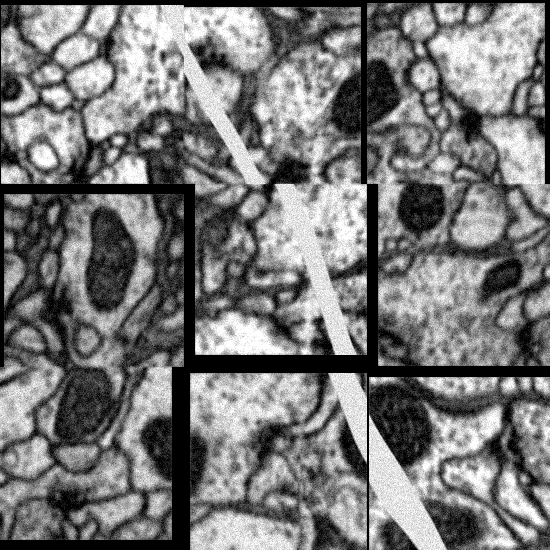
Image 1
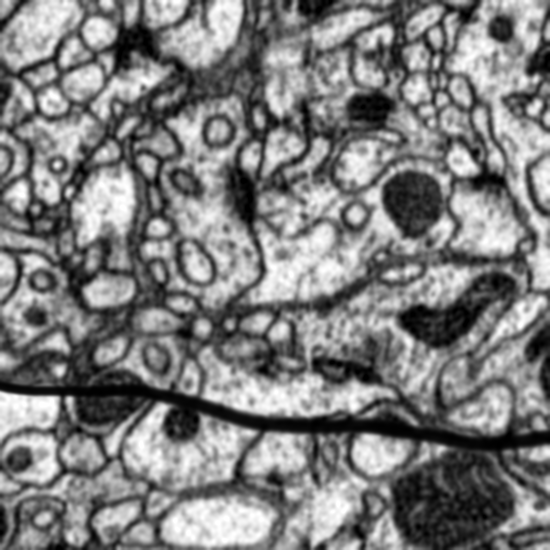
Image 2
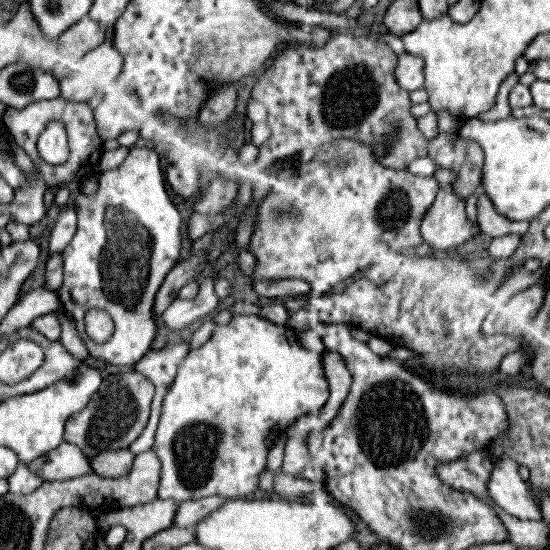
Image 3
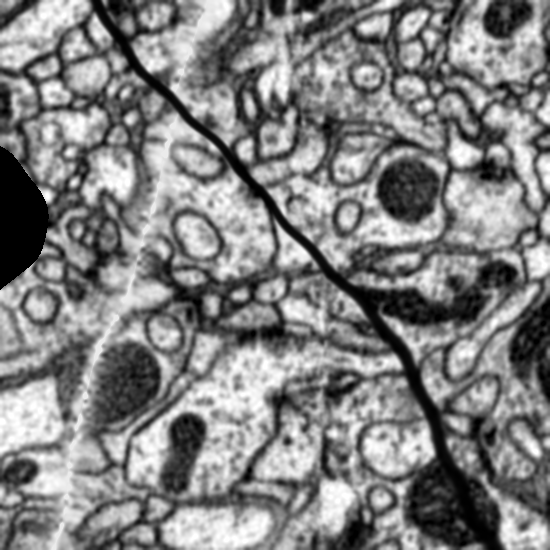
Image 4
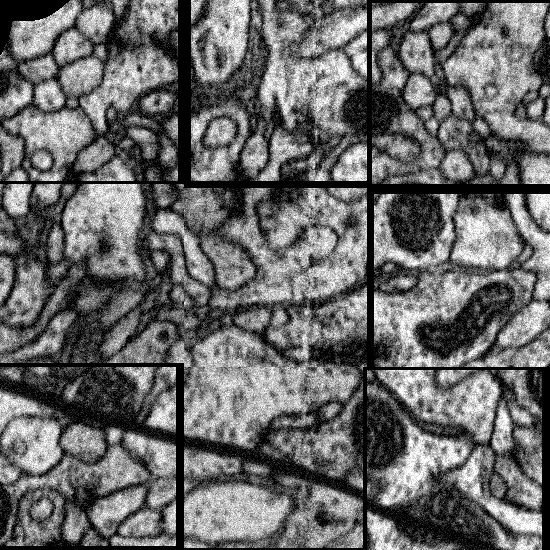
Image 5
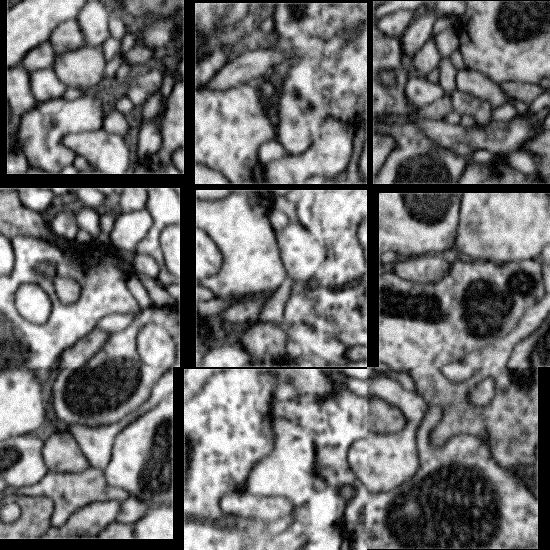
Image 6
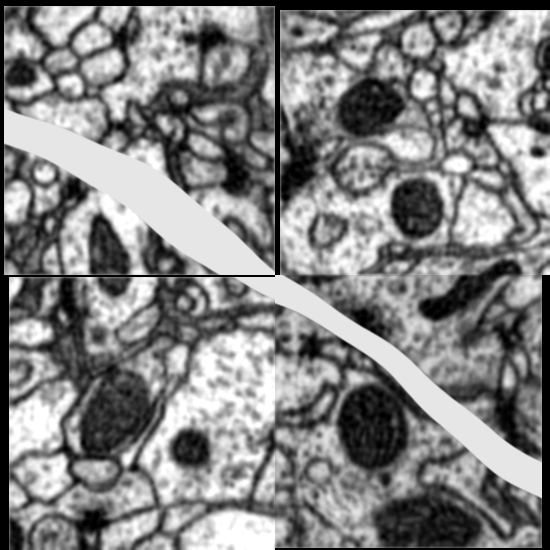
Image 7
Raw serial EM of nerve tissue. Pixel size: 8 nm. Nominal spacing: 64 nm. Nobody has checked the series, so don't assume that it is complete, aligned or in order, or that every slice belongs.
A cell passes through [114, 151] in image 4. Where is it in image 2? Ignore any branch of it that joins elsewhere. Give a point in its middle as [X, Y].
[106, 208]

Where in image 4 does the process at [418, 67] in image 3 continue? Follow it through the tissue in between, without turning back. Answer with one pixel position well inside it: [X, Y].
[409, 88]

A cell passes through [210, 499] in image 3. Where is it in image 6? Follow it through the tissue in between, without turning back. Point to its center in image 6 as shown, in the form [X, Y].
[132, 510]

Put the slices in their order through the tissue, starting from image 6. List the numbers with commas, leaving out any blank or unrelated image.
6, 4, 2, 5, 7, 1, 3

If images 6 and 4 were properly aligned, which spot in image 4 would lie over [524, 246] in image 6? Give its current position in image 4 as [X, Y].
[507, 235]

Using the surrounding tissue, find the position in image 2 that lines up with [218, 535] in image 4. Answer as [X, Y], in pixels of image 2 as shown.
[211, 532]

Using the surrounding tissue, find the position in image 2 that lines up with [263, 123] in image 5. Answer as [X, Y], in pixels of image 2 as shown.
[259, 123]

